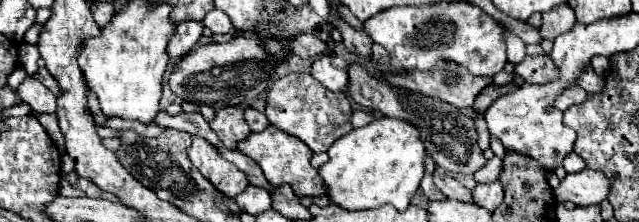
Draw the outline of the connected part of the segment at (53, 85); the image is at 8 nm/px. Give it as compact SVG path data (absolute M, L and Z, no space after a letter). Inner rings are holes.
M40 68L40 70L38 70L38 74L34 74L32 78L36 78L38 82L42 82L42 84L44 84L46 88L50 88L50 90L52 90L52 92L54 92L56 96L60 94L60 88L58 88L58 82L56 82L56 80L52 78L52 74L50 74L48 70L44 70L44 68Z

